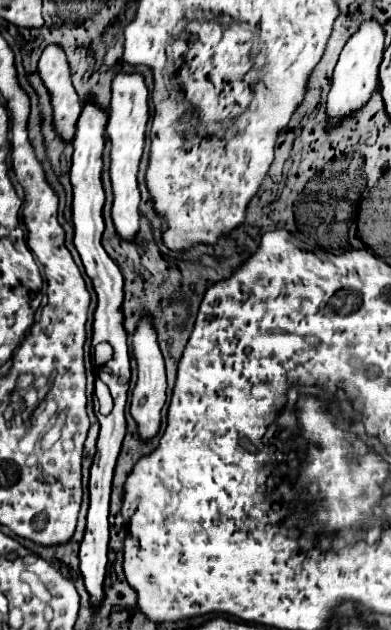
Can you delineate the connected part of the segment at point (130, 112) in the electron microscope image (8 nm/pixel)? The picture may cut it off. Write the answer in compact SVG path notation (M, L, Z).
M117 72L111 82L111 104L109 104L109 126L107 136L111 140L111 184L113 184L113 222L123 238L135 238L139 232L139 202L141 192L137 184L137 172L145 148L145 132L151 120L149 114L149 90L141 74Z

